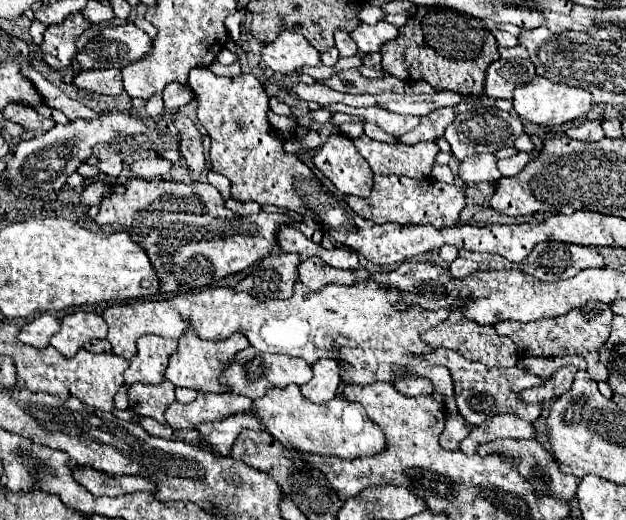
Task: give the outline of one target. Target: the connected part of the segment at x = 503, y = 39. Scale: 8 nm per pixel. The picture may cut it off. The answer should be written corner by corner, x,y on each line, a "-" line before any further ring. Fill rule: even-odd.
496,26
492,28
492,34
494,34
494,38
496,38
496,42
498,42
500,48
512,48
512,46
518,46
518,38
514,38
514,36
508,34
508,32
498,30

